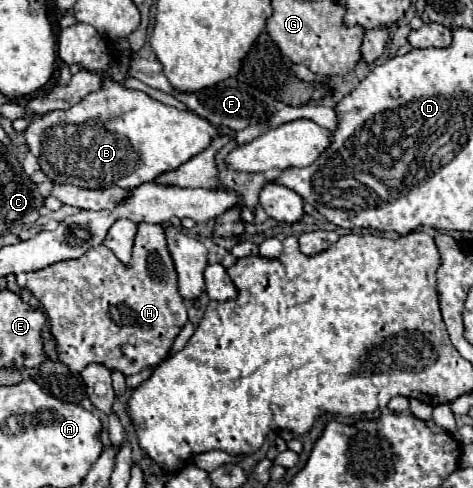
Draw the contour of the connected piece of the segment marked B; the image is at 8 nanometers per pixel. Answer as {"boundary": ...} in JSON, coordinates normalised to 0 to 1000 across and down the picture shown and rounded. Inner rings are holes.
{"boundary":[[[222,158],[209,186],[188,191],[150,223],[108,227],[66,244],[61,260],[49,268],[49,281],[61,309],[78,322],[87,350],[112,375],[150,375],[171,387],[222,387],[226,379],[252,379],[277,391],[311,371],[328,371],[340,355],[374,346],[378,338],[438,305],[446,285],[459,281],[459,264],[408,227],[353,219],[298,186],[268,182],[256,170]]]}

